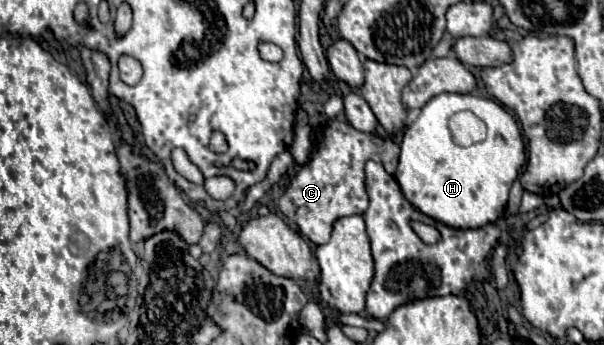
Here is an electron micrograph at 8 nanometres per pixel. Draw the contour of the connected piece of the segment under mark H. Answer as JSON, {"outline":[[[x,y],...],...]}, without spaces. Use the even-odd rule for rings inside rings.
{"outline":[[[442,93],[432,97],[418,119],[406,127],[400,143],[398,169],[394,173],[406,199],[424,215],[456,229],[474,229],[494,223],[506,207],[510,185],[526,161],[520,129],[510,113],[496,101],[478,95]],[[470,109],[488,127],[488,137],[470,147],[460,147],[448,131],[448,117]]]}

